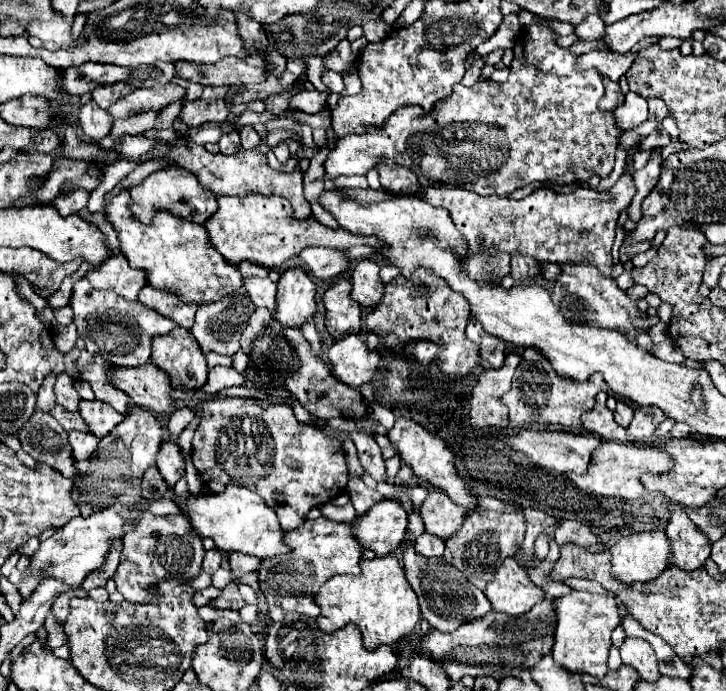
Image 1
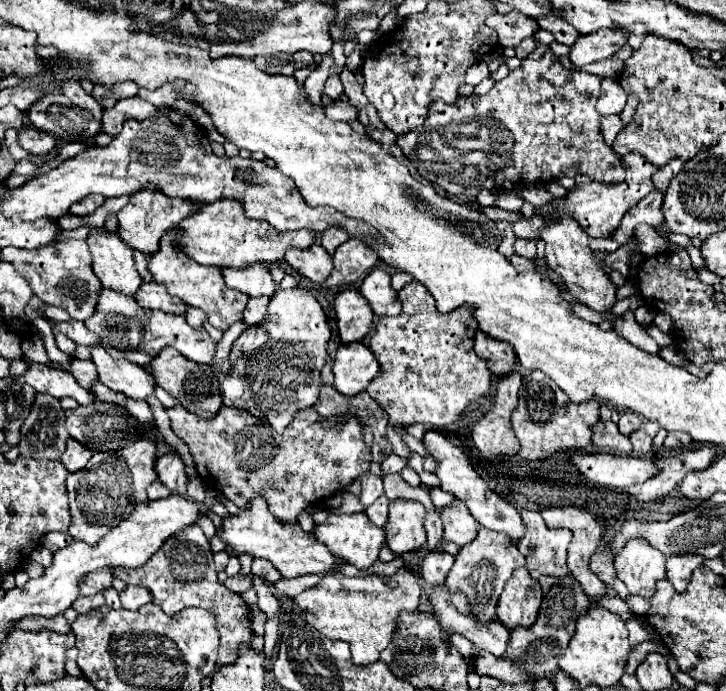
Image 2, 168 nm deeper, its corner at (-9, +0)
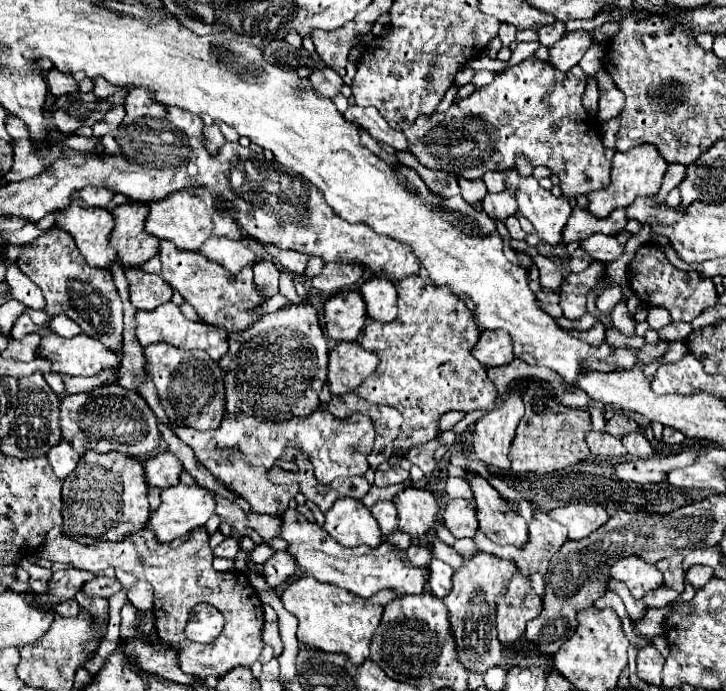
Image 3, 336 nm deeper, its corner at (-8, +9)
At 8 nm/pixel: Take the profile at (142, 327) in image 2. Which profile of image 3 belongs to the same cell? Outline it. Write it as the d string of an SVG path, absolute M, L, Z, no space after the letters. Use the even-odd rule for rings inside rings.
M163 305L157 307L155 311L137 311L137 337L143 347L153 345L153 343L169 343L179 349L203 349L207 351L215 361L219 361L227 353L227 333L219 331L219 327L211 327L207 323L197 323L189 321L177 305Z

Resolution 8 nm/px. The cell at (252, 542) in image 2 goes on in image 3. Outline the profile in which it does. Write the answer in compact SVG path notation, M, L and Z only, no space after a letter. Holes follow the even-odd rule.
M289 509L283 513L283 539L289 543L289 553L297 559L299 567L313 575L321 583L331 583L341 589L347 589L363 599L369 599L377 591L391 589L397 593L397 597L403 595L419 595L425 591L425 585L429 581L429 569L417 567L407 559L407 553L401 549L395 549L391 543L383 541L379 547L355 547L347 549L339 545L323 527L317 523L309 523L299 511Z

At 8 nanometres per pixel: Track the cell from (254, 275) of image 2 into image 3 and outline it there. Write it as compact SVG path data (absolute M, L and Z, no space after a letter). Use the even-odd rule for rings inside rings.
M211 237L199 247L199 253L209 261L223 265L227 271L241 271L245 265L255 263L255 253L245 243L231 239Z

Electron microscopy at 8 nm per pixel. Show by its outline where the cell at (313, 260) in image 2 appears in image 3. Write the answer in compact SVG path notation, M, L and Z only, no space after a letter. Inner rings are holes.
M267 247L267 253L287 271L295 273L295 275L303 275L309 257L299 253L299 251L279 251L279 247Z

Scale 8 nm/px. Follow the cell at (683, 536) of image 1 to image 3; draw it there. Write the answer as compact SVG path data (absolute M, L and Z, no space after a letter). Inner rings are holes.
M673 555L673 557L663 559L663 561L659 561L659 563L655 565L655 567L663 573L665 585L671 587L671 589L675 589L677 593L683 593L683 591L685 591L685 577L683 577L681 561L683 561L681 555Z

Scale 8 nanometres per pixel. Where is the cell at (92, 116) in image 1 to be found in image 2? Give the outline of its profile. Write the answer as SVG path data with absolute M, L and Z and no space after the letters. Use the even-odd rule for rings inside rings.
M72 80L72 82L64 82L62 94L68 96L68 100L70 100L72 104L86 108L86 110L102 124L102 112L104 112L104 108L100 106L100 102L98 102L94 96L90 96L90 94L84 92L84 88L80 86L80 82L74 82L74 80Z

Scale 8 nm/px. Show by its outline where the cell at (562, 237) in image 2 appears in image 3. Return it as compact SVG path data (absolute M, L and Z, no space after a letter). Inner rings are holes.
M519 179L519 187L515 189L515 199L519 213L533 223L539 237L557 247L561 245L561 233L571 215L569 201L563 197L555 197L551 191L543 189L537 179Z

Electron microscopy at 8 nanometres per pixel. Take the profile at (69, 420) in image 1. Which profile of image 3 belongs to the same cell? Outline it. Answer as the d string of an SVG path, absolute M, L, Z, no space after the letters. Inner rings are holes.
M105 385L97 387L89 393L67 395L61 403L61 433L63 439L71 443L71 447L85 455L85 451L93 449L97 453L117 451L127 457L141 457L153 453L161 443L161 433L157 429L157 417L145 403L145 399L121 385Z

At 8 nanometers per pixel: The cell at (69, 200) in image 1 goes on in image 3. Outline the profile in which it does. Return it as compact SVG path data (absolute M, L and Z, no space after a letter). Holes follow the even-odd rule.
M83 187L83 191L79 191L79 195L91 207L107 207L107 203L113 199L115 193L107 187Z

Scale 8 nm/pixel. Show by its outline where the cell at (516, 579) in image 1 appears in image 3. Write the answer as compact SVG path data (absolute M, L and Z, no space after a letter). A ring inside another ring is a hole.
M515 573L507 585L507 593L497 603L497 639L503 647L513 647L525 635L527 621L541 611L541 597L533 591L529 577Z

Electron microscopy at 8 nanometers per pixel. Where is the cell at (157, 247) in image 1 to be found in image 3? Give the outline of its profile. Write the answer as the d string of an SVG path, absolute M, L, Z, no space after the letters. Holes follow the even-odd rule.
M161 241L159 259L163 265L161 277L183 295L183 299L197 311L203 323L225 329L227 333L243 333L263 317L259 307L265 303L265 297L255 289L253 265L241 269L239 273L229 273L225 267L203 259L203 255L193 251L179 251L173 243L167 241Z

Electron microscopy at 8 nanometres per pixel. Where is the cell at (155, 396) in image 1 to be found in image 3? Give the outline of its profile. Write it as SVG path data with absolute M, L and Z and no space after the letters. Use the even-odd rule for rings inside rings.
M49 333L41 339L35 357L49 359L51 369L61 375L99 375L105 369L117 373L119 365L119 355L111 355L103 343L89 335L65 339Z

